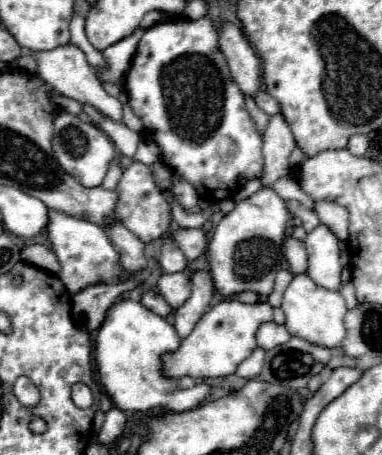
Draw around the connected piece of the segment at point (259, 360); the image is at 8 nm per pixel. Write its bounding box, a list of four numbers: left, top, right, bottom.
[236,348,264,378]

